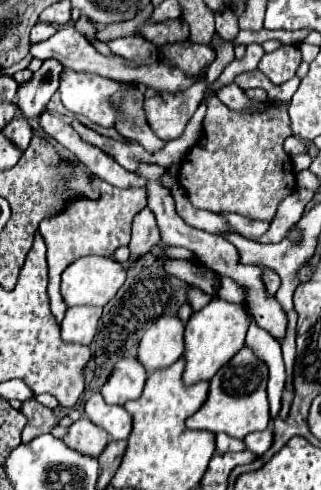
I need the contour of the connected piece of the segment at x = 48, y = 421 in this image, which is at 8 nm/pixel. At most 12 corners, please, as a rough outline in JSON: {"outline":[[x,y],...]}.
{"outline":[[34,397],[20,409],[28,417],[22,441],[50,433],[58,423],[52,409],[40,405]]}

